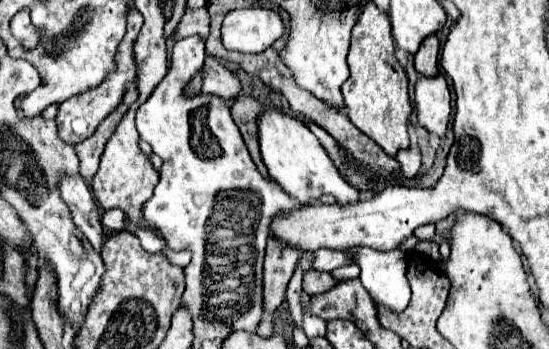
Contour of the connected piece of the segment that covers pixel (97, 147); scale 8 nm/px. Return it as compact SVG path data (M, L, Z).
M131 85L131 89L127 89L127 97L121 101L119 109L115 109L115 113L111 113L97 127L97 131L89 139L85 139L85 141L81 141L77 145L77 155L79 155L79 161L81 161L81 177L83 179L91 179L97 173L97 169L99 169L99 157L103 155L107 139L113 135L115 127L119 125L119 121L123 119L123 115L129 111L131 103L137 101L137 97L139 97L139 91L137 91L137 87Z

